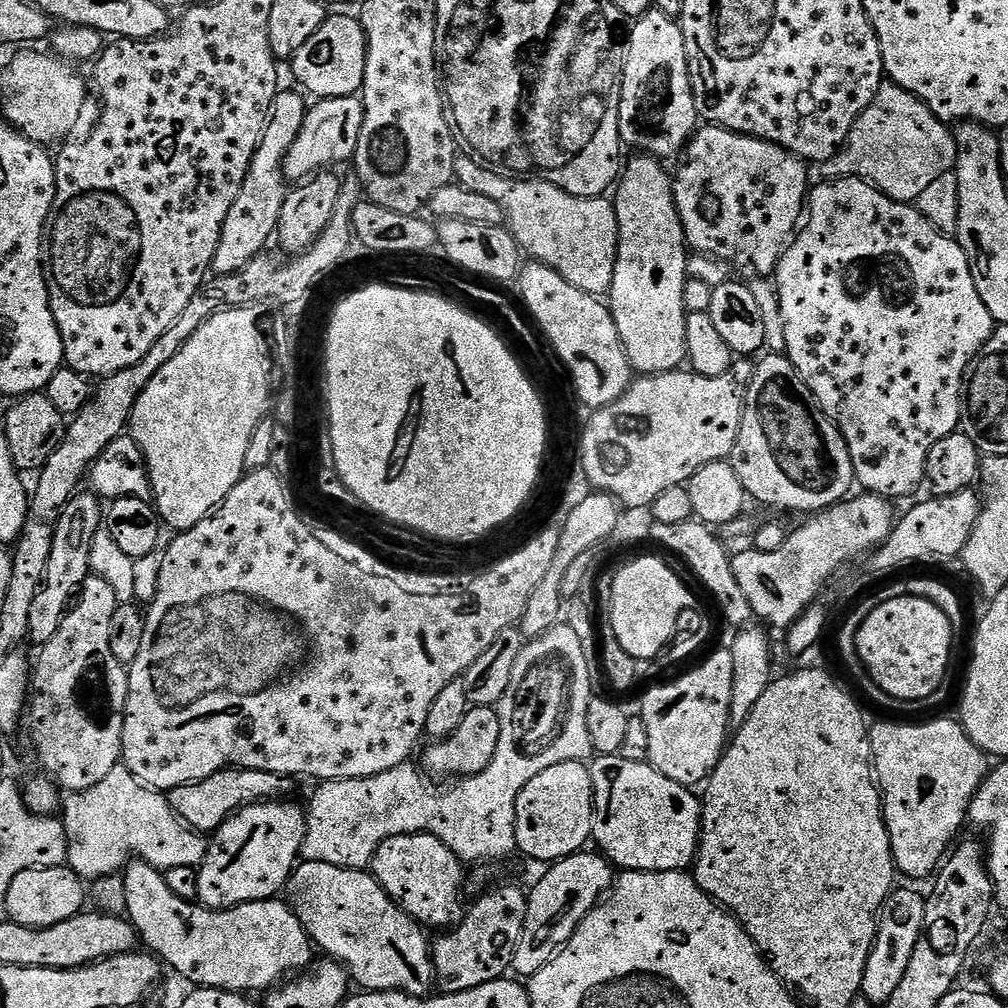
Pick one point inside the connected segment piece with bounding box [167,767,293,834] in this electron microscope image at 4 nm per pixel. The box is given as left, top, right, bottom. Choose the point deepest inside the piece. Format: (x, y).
(204, 805)

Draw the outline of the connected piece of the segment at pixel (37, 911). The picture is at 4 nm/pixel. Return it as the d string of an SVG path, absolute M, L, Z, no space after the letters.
M67 866L32 868L18 874L6 894L7 919L27 928L49 928L74 918L86 908L86 884Z

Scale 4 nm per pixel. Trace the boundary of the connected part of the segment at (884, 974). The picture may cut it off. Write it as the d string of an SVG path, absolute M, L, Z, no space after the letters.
M897 887L888 895L888 901L884 903L884 908L880 911L880 918L876 930L876 944L872 947L870 958L866 962L866 974L862 978L860 987L863 999L869 1000L874 1006L886 1006L898 990L902 983L902 978L906 978L906 966L910 966L910 958L914 954L914 946L918 946L918 938L924 932L926 922L926 899L919 896L912 888Z

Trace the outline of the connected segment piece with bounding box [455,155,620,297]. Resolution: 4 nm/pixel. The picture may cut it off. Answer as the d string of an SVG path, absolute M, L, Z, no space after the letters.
M461 155L457 159L455 179L468 190L478 190L478 194L486 194L488 198L494 198L494 202L502 206L508 231L533 261L550 266L555 272L562 274L562 278L566 278L570 286L578 286L578 290L586 290L591 296L603 297L611 289L620 223L616 220L615 207L609 201L607 204L607 199L577 198L566 194L553 184L545 184L543 180L509 178L499 171L489 170L483 163L477 162L471 155L468 156Z

